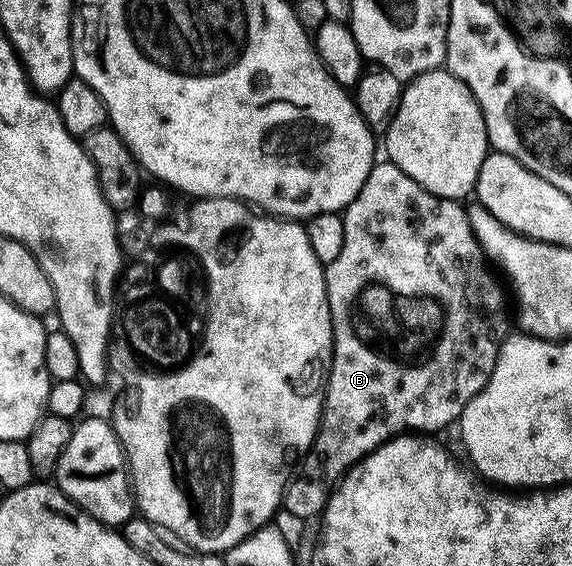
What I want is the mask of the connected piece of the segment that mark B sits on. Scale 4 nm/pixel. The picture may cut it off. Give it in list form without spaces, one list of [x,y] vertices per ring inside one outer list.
[[[380,160],[373,165],[370,176],[366,176],[366,184],[362,184],[358,196],[354,196],[354,200],[344,207],[342,217],[346,228],[346,236],[342,239],[342,252],[324,268],[326,296],[332,317],[332,364],[324,388],[324,407],[320,413],[320,427],[314,436],[312,447],[299,459],[294,476],[289,477],[288,484],[284,487],[282,508],[300,518],[315,514],[323,515],[324,506],[328,503],[332,491],[335,490],[336,483],[347,474],[351,466],[361,462],[367,454],[378,449],[383,442],[388,442],[391,438],[403,435],[405,432],[432,432],[428,430],[440,430],[451,422],[453,425],[469,400],[478,396],[478,392],[482,392],[482,388],[490,380],[494,372],[494,364],[498,360],[500,346],[510,333],[509,295],[506,290],[504,295],[504,290],[500,287],[501,279],[499,277],[496,279],[492,275],[493,267],[485,257],[480,242],[474,236],[467,209],[459,201],[434,196],[426,188],[419,186],[410,176],[406,176],[402,168],[398,168],[393,162]]]

